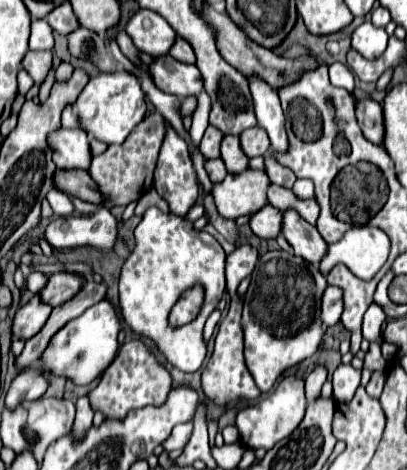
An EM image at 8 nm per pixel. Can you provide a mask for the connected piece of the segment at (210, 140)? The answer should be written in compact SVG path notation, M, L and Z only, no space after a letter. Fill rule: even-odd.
M208 125L202 141L200 141L200 151L204 159L220 159L220 143L224 139L224 133L212 125Z

